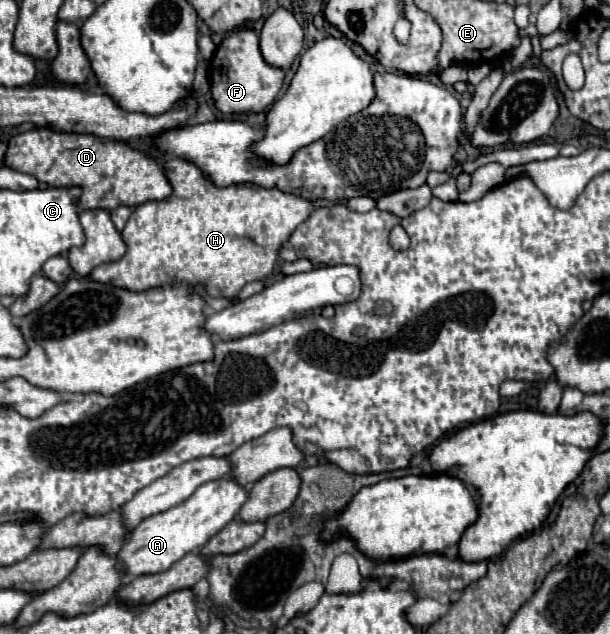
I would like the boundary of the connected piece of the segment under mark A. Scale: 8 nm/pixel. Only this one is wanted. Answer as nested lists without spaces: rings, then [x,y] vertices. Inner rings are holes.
[[[223,477],[219,481],[209,481],[201,485],[187,501],[163,513],[143,519],[133,529],[133,533],[129,533],[129,541],[125,541],[125,549],[117,553],[117,561],[121,561],[121,569],[125,569],[127,577],[161,573],[169,569],[185,553],[195,553],[217,531],[221,531],[229,521],[233,521],[245,501],[247,501],[247,489],[237,485],[233,479]]]

